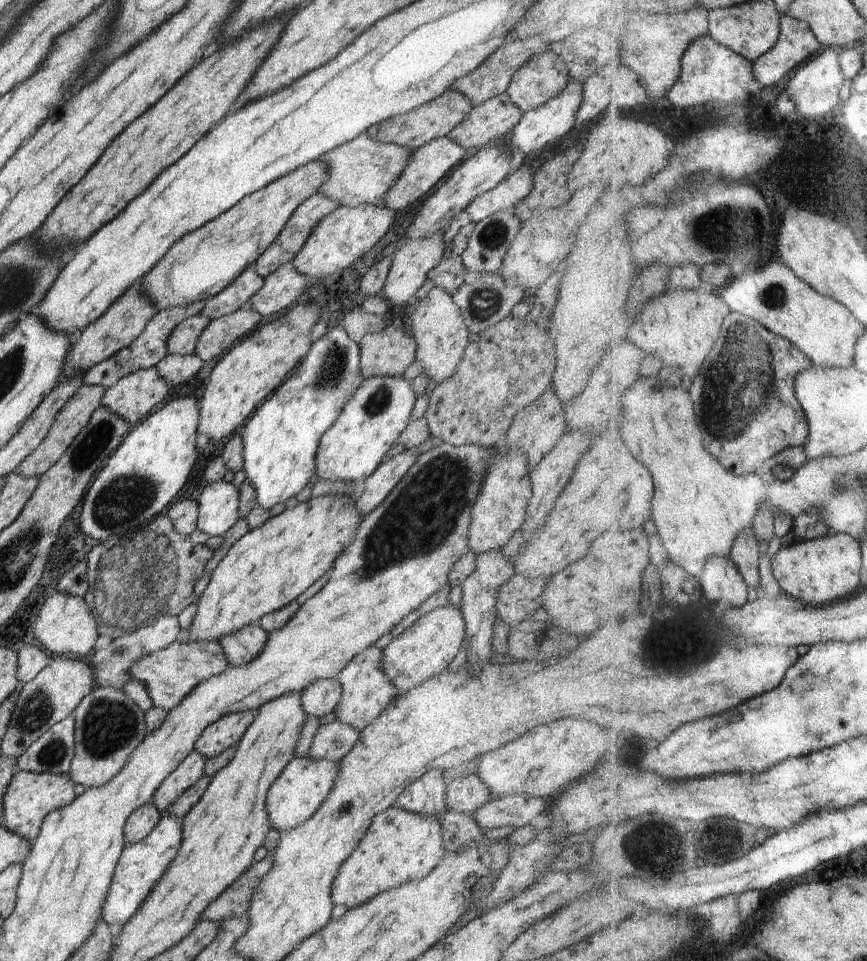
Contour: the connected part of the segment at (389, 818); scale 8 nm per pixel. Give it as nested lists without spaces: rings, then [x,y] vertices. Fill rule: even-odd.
[[[396,805],[379,812],[372,819],[371,825],[361,838],[359,845],[340,865],[334,877],[331,888],[331,897],[334,904],[346,905],[349,909],[358,906],[358,904],[364,904],[366,900],[373,899],[374,896],[388,889],[428,876],[438,866],[446,851],[441,839],[440,823],[436,817],[414,814]]]

